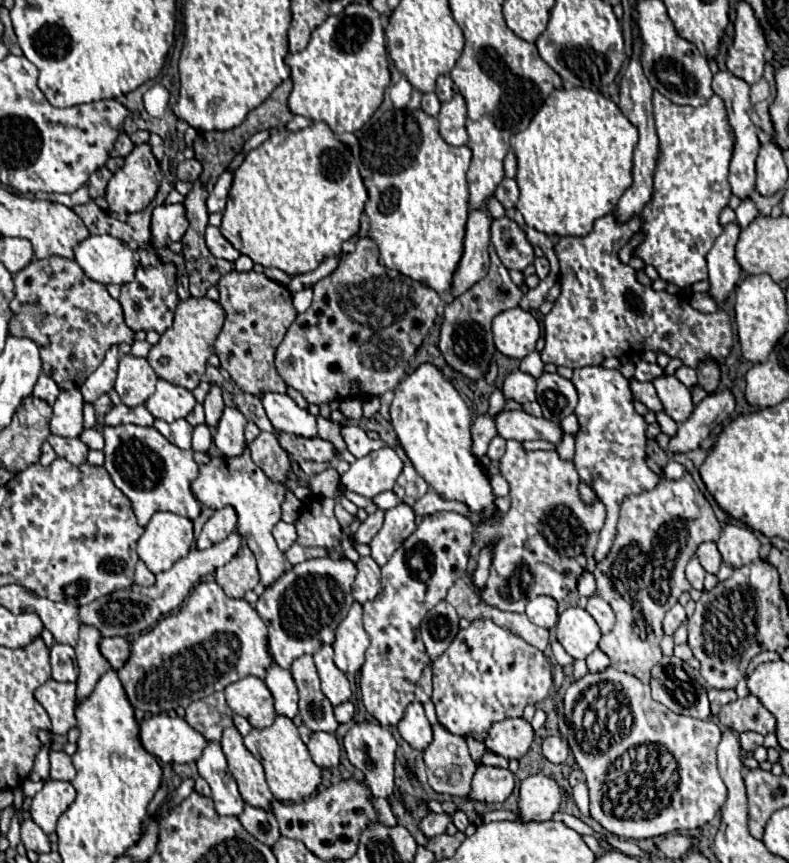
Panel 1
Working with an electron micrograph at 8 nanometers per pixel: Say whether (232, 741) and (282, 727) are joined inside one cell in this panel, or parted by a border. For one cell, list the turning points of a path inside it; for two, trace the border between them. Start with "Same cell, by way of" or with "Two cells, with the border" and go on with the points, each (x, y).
Two cells, with the border (243, 736), (246, 749), (255, 758), (258, 758), (262, 767), (264, 767), (266, 783), (274, 796), (274, 800)

